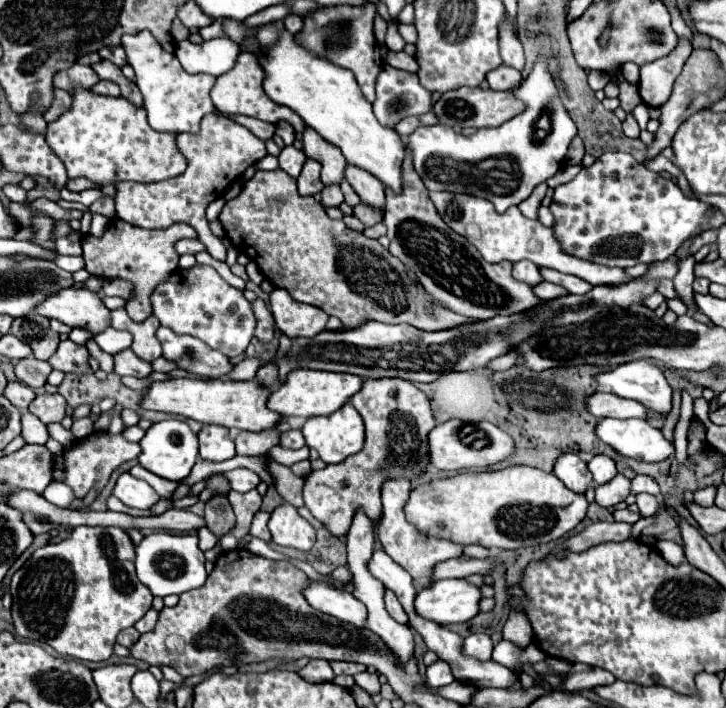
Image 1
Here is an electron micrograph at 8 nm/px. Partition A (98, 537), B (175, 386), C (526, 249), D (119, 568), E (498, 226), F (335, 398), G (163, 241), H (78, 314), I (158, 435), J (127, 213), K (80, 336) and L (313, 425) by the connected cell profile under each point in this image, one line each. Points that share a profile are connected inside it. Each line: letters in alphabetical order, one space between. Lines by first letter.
A D
B
C E
F
G
H
I
J
K
L

